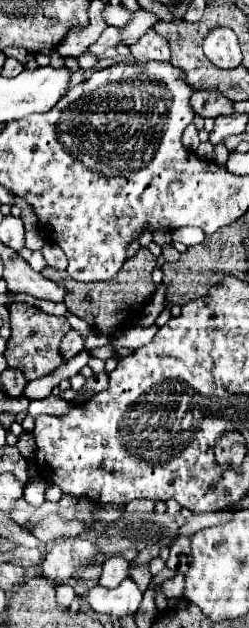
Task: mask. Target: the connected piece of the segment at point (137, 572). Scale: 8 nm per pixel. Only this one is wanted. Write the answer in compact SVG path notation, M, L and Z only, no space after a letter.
M140 565L140 567L136 567L136 569L132 569L132 573L130 573L130 577L136 581L136 585L138 585L138 589L144 593L146 589L148 589L148 583L150 583L150 579L152 579L152 575L150 575L150 569L148 569L148 565Z

